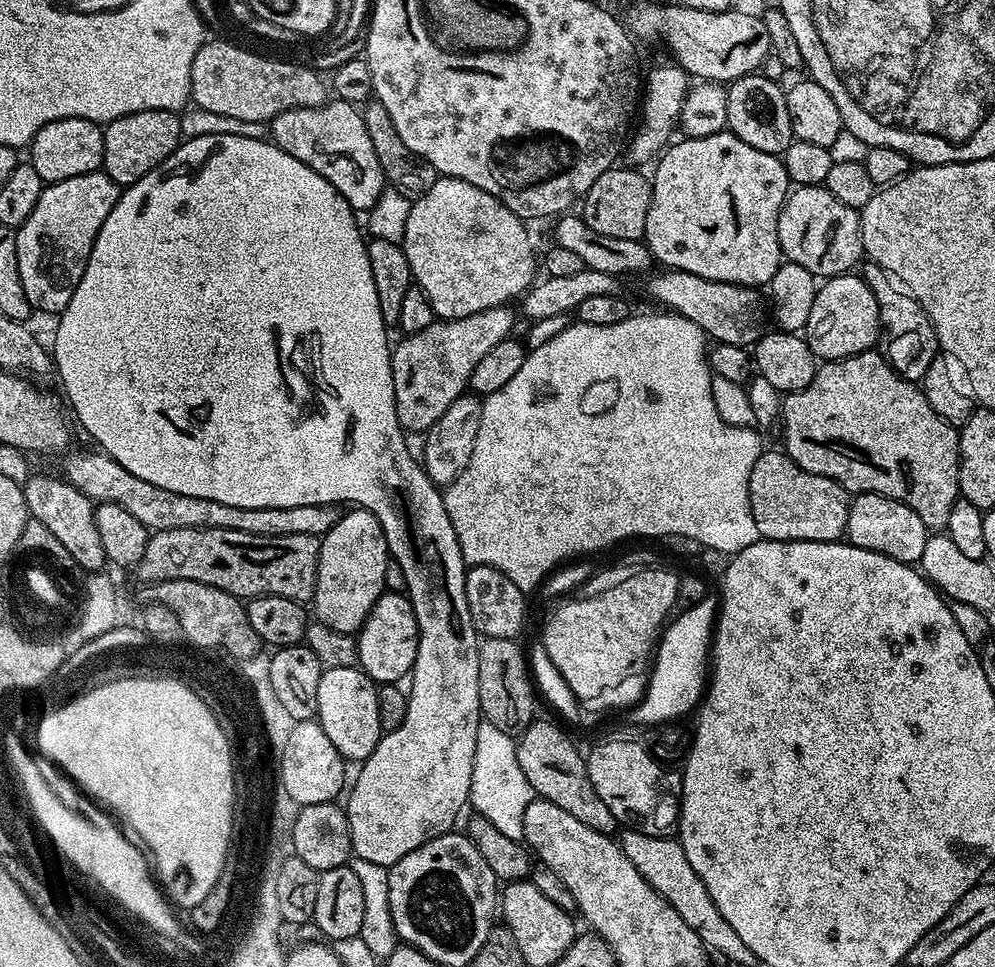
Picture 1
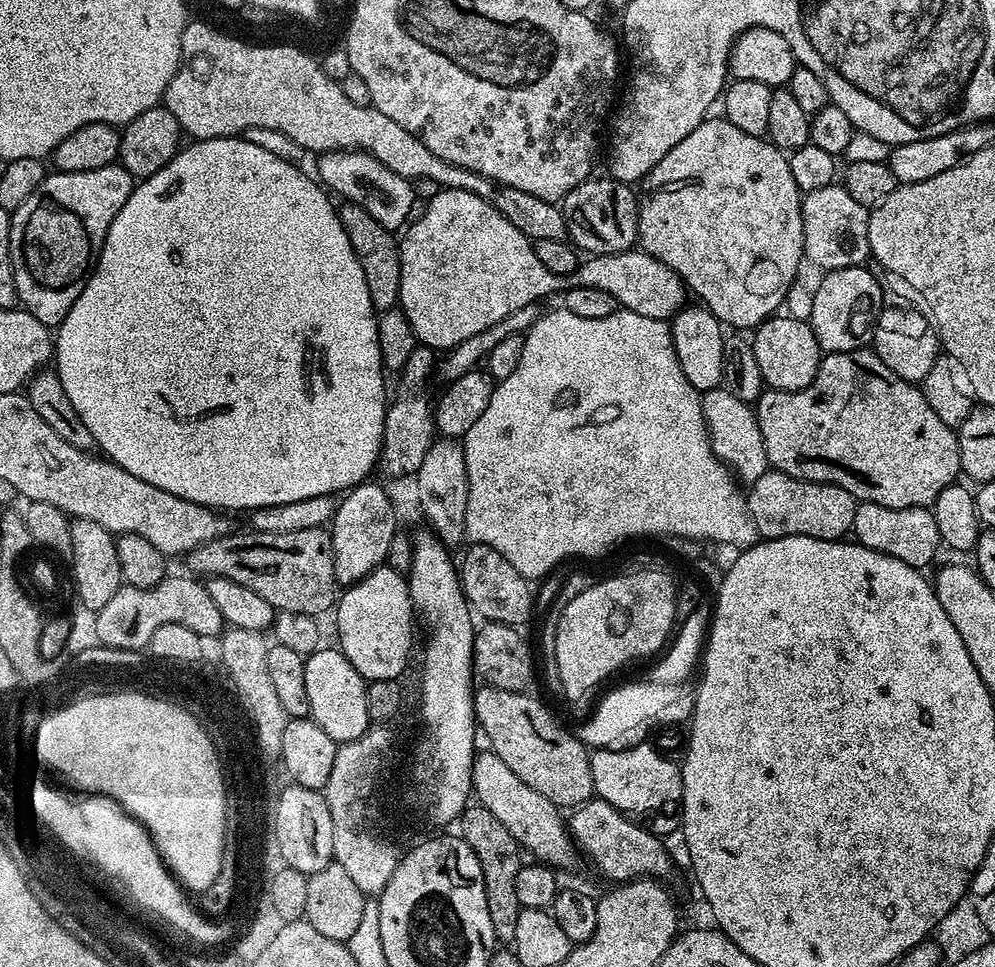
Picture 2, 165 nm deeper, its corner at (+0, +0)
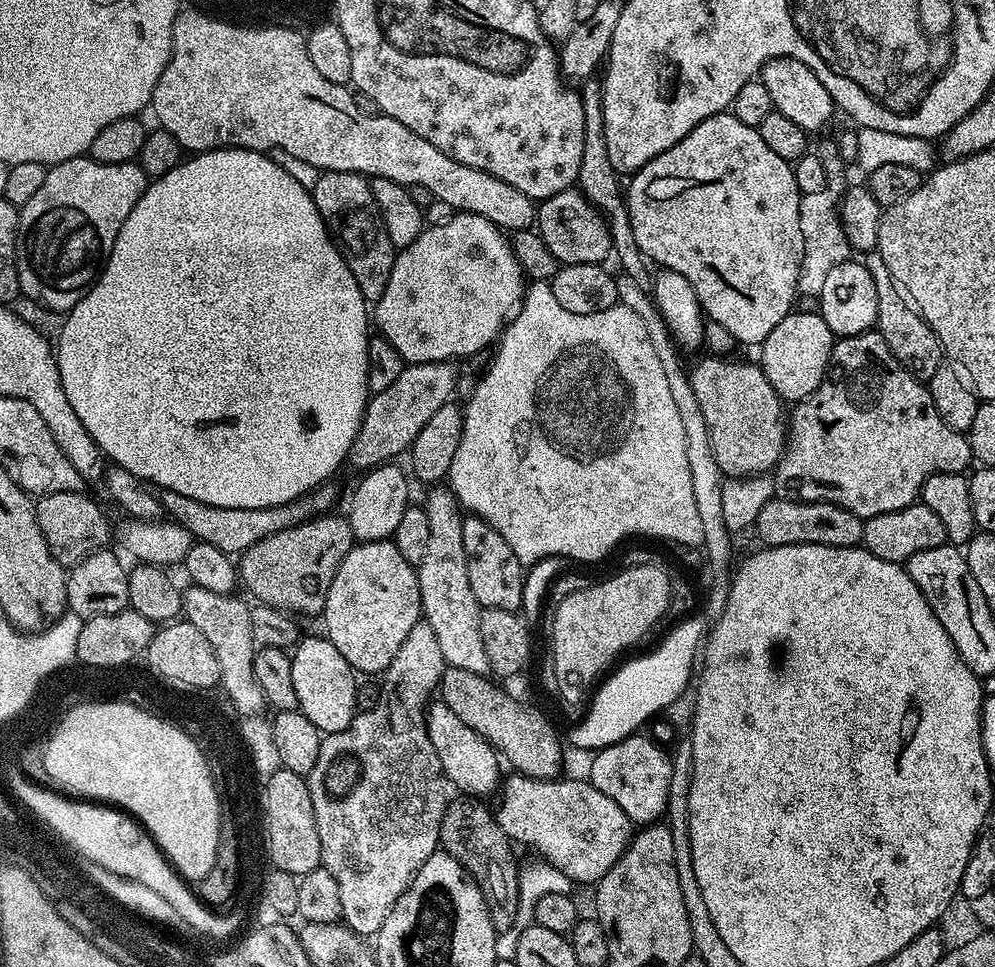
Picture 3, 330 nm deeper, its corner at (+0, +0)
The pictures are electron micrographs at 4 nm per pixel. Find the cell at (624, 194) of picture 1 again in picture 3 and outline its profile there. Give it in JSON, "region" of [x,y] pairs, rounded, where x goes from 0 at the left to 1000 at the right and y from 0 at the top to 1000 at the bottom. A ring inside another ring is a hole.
{"region":[[[578,193],[542,208],[538,235],[543,241],[545,250],[549,250],[553,263],[557,263],[557,267],[563,270],[564,274],[606,274],[607,268],[616,264],[613,238],[607,221]]]}

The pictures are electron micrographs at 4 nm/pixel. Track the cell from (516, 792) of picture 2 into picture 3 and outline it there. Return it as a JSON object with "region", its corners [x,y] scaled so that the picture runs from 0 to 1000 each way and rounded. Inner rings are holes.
{"region":[[[441,722],[435,723],[431,727],[427,738],[428,755],[432,759],[432,767],[440,780],[440,788],[444,788],[444,796],[450,801],[450,810],[455,816],[469,821],[475,825],[490,825],[490,823],[499,818],[505,811],[505,801],[503,802],[504,783],[497,774],[490,766],[485,765],[448,726]]]}

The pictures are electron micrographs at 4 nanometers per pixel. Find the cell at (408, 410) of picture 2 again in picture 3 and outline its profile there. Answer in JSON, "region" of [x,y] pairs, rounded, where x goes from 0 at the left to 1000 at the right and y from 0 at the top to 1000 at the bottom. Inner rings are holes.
{"region":[[[323,503],[314,506],[309,513],[301,517],[292,517],[270,525],[236,525],[235,523],[211,523],[209,520],[191,516],[175,507],[160,508],[161,521],[166,531],[178,542],[185,544],[202,562],[215,565],[225,572],[243,573],[255,560],[267,556],[276,550],[282,550],[296,542],[304,542],[311,537],[312,532],[326,532],[338,517],[338,509],[334,503]]]}

